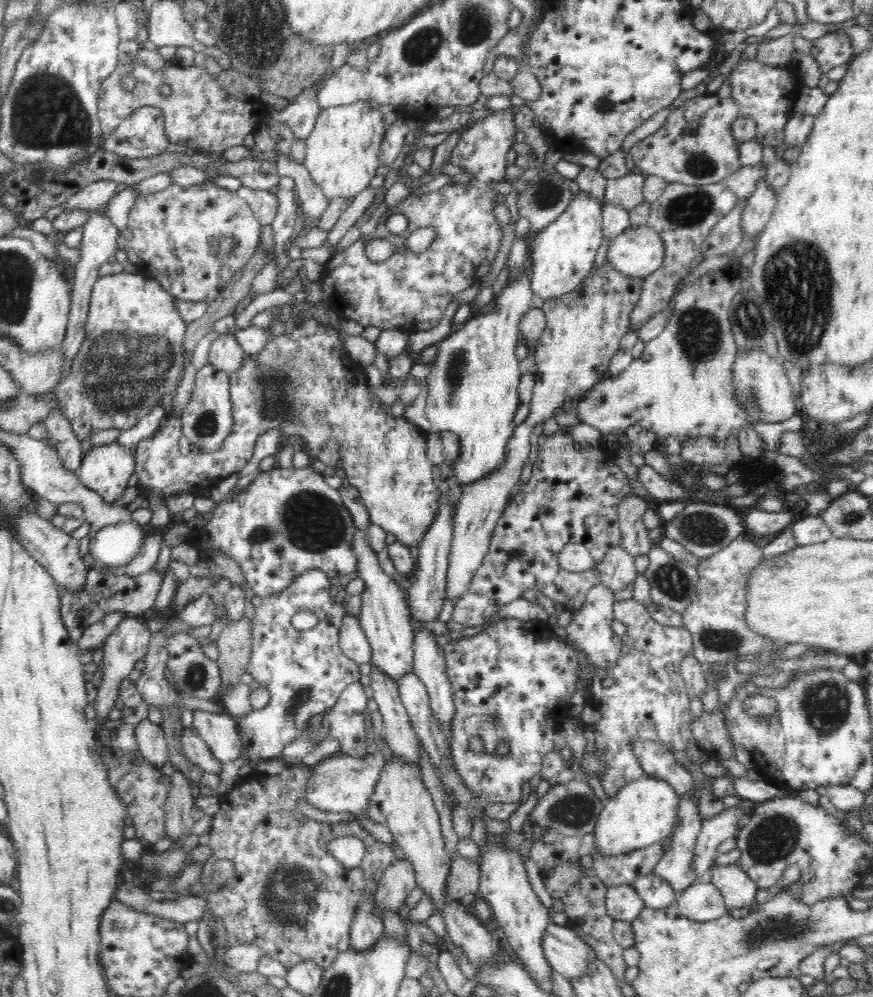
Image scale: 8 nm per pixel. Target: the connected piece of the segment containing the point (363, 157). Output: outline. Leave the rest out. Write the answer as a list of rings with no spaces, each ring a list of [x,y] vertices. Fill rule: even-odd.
[[[366,101],[321,109],[313,131],[306,139],[307,150],[303,164],[328,202],[337,198],[348,198],[352,202],[369,186],[381,166],[378,159],[386,129],[382,112],[372,109]]]

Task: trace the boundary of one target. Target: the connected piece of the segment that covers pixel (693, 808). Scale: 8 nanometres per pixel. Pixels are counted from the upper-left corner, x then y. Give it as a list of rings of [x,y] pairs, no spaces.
[[[683,796],[680,799],[678,824],[669,837],[670,850],[653,868],[653,872],[661,876],[676,893],[698,882],[692,868],[693,850],[701,831],[703,818],[699,815],[699,801]]]

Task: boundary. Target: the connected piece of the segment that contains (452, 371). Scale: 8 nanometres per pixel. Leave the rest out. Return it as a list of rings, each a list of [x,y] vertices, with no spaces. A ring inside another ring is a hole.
[[[524,268],[516,279],[508,280],[508,286],[503,290],[497,300],[496,309],[483,313],[476,317],[468,318],[464,326],[436,344],[436,360],[431,363],[431,371],[426,378],[426,384],[421,386],[421,391],[405,409],[404,417],[417,424],[426,434],[440,434],[452,432],[457,435],[460,443],[459,457],[453,464],[453,473],[456,482],[462,486],[468,486],[473,481],[482,480],[490,474],[494,474],[506,460],[506,446],[517,428],[514,423],[514,414],[520,405],[519,384],[521,372],[520,360],[515,350],[518,344],[519,322],[525,312],[532,308],[534,292],[531,290],[530,270]]]

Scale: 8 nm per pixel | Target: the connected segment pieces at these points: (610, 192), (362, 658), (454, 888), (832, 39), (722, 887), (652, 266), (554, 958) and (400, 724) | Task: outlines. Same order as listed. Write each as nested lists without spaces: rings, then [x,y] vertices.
[[[639,171],[606,182],[605,203],[620,206],[630,212],[634,206],[644,201],[643,187],[645,178]]]
[[[346,613],[339,634],[342,653],[358,665],[371,665],[372,647],[356,615]]]
[[[459,855],[452,861],[450,874],[446,878],[446,897],[460,900],[466,894],[476,894],[480,886],[481,863],[476,859]]]
[[[832,32],[813,41],[810,55],[820,63],[820,71],[824,74],[836,66],[851,62],[856,54],[853,52],[851,38],[846,34]]]
[[[738,863],[727,866],[712,866],[711,883],[723,894],[726,909],[750,908],[750,914],[756,906],[756,882],[748,877]]]
[[[647,225],[631,227],[609,239],[607,261],[628,277],[650,276],[664,257],[660,235]]]
[[[549,921],[549,925],[545,930],[542,948],[545,957],[551,964],[551,968],[568,981],[582,976],[587,971],[587,966],[590,959],[592,959],[591,948],[567,924],[560,926]]]
[[[372,666],[369,676],[373,699],[383,718],[385,741],[394,758],[419,766],[419,740],[399,698],[397,682],[376,666]]]

